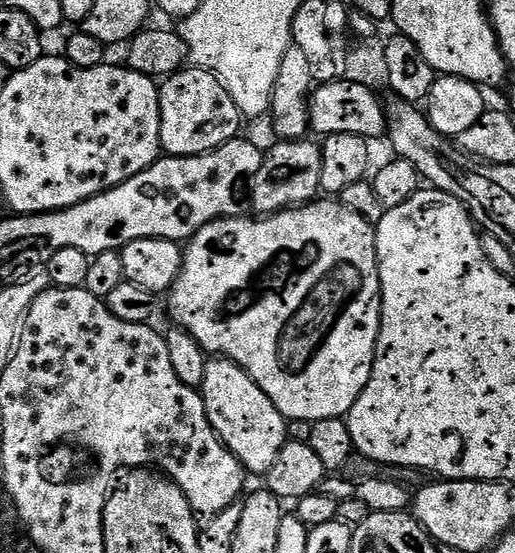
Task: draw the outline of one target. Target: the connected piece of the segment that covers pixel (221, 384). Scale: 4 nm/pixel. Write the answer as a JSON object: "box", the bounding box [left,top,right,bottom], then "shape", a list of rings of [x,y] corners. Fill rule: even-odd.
{"box":[200,358,288,474],"shape":[[[225,358],[207,359],[200,391],[214,433],[247,473],[264,474],[272,470],[272,462],[276,462],[288,439],[288,421],[280,414],[280,410],[276,410],[276,406],[272,406],[268,394],[256,386],[253,378],[236,361]]]}

